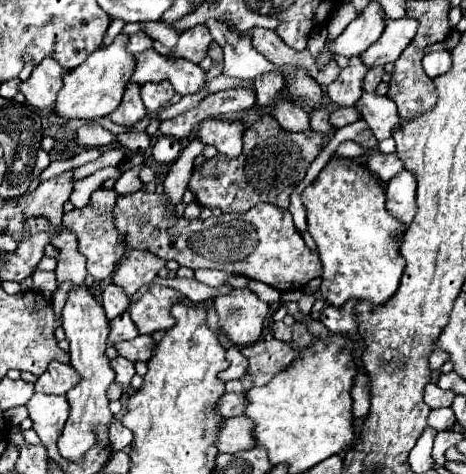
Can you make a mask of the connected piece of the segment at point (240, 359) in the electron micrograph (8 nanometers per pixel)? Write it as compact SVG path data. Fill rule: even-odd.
M234 345L230 349L226 349L226 359L230 361L230 367L226 371L222 371L222 381L228 381L228 379L240 379L246 375L246 367L248 367L248 361L246 357L234 349Z

